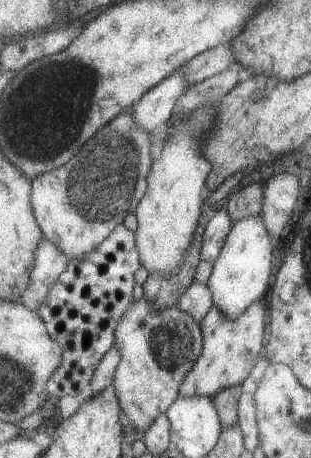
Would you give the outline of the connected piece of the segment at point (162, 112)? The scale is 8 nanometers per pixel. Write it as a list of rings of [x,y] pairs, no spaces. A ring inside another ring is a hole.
[[[177,69],[132,106],[133,117],[139,127],[150,133],[170,120],[178,99],[189,91],[190,84],[185,76]]]

